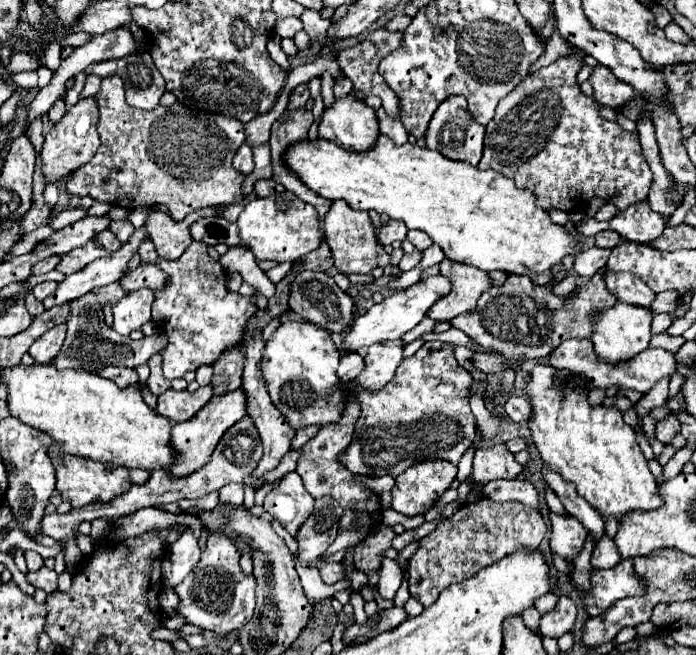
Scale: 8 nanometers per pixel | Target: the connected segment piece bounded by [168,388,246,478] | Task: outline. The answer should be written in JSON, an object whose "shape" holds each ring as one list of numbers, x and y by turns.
{"shape":[[236,388,236,392,226,392,224,396,212,396,208,404,200,412,196,412,196,416,176,424,172,428,172,446,176,450,176,464,168,468,170,474,174,478,188,476,200,466,204,466,210,460,210,454,214,452,222,434,242,416,246,416,246,396,244,396,244,388]]}

